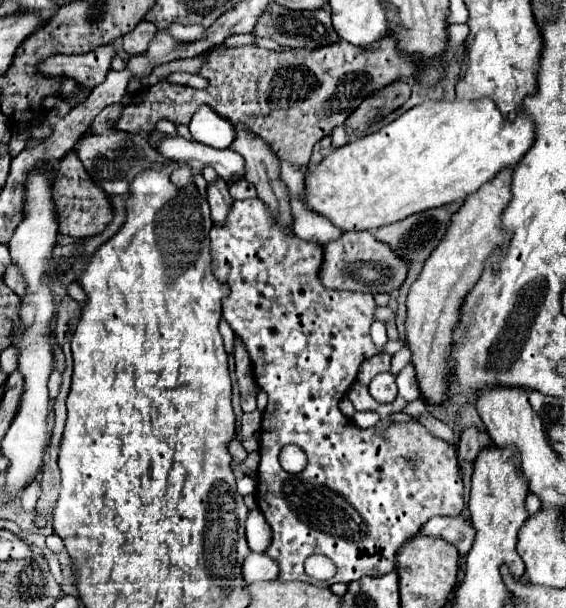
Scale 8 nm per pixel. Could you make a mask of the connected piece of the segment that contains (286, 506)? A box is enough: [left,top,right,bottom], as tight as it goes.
[211,199,463,587]

